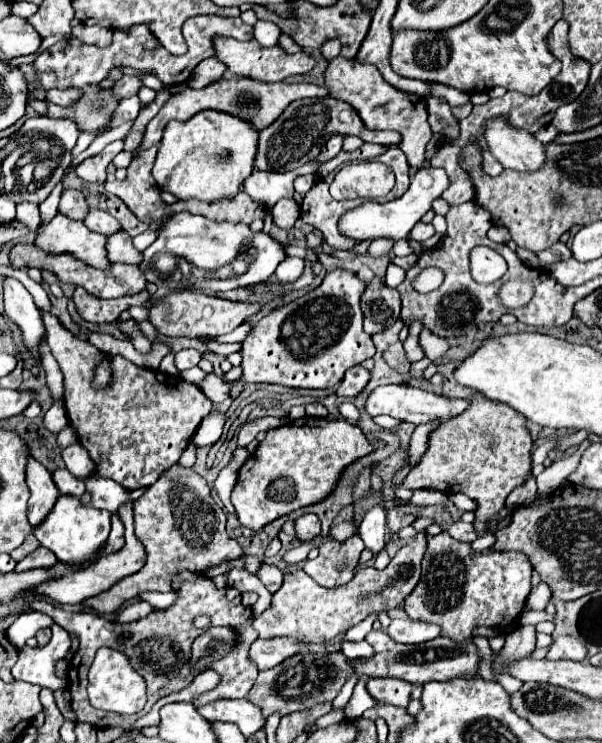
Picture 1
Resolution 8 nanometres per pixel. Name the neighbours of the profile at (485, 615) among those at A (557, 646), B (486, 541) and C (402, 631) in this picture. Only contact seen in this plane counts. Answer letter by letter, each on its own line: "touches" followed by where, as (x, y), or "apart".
A: apart
B: touches (478, 551)
C: touches (425, 622)

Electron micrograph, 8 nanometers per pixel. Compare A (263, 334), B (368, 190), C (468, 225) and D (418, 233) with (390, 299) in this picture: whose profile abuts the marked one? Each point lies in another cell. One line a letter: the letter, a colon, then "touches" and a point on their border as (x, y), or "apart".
A: touches (363, 314)
B: apart
C: touches (400, 301)
D: apart

